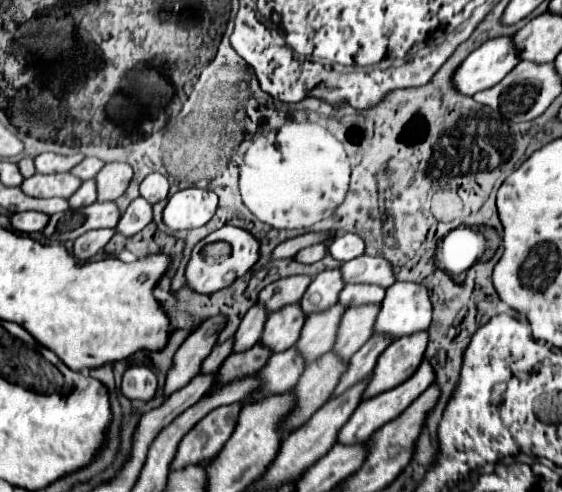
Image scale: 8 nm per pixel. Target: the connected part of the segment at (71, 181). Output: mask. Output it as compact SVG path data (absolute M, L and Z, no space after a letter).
M35 173L33 177L21 183L21 191L29 197L65 197L69 199L79 189L79 185L81 181L71 173L55 173L55 175Z

